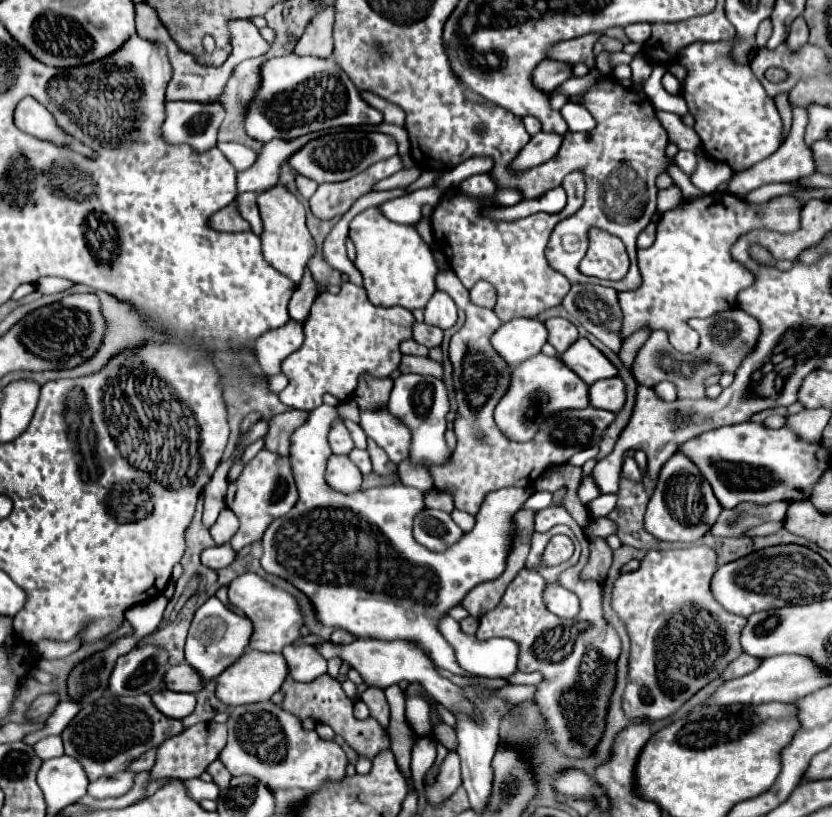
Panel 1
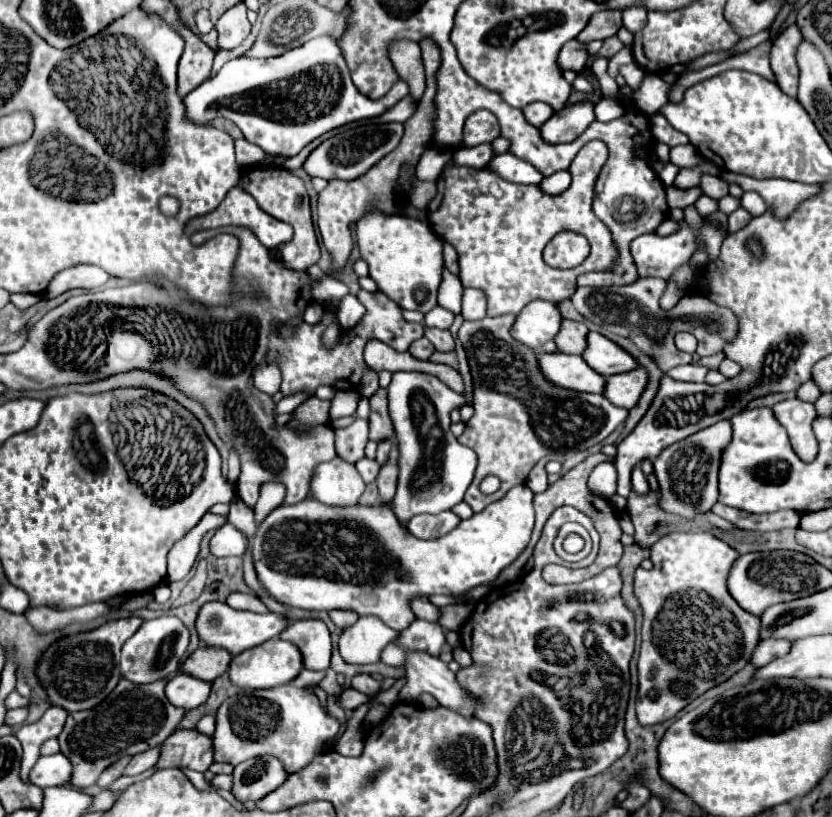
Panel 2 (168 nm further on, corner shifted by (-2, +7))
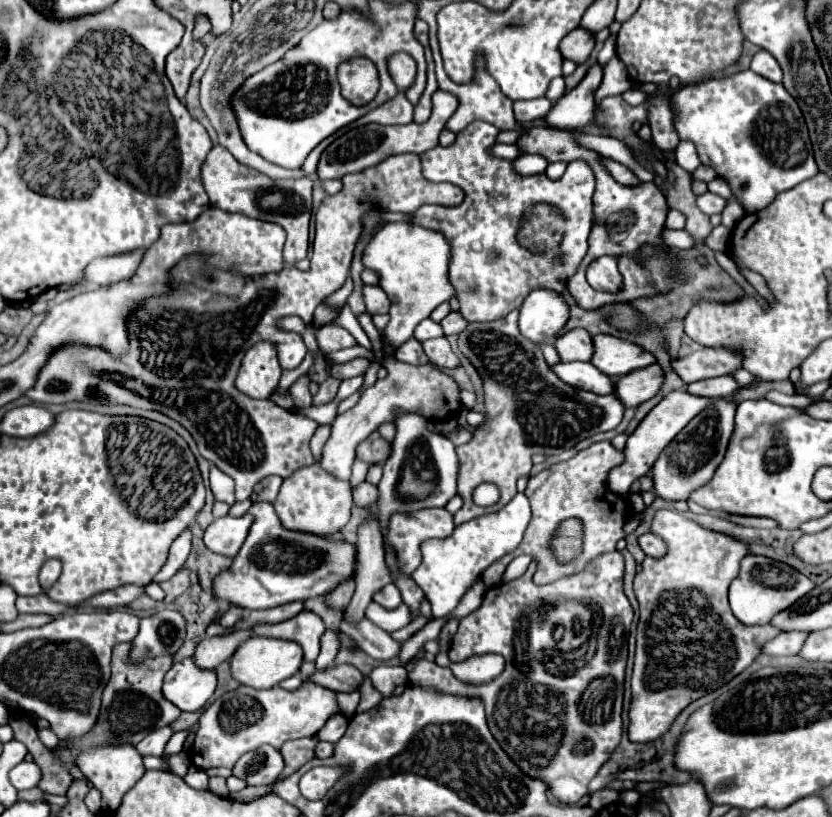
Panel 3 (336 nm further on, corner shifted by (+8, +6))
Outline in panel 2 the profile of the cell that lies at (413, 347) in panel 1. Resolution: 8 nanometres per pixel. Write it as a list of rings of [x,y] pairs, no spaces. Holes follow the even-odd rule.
[[[425,337],[413,341],[411,347],[409,347],[409,353],[411,353],[415,359],[421,359],[421,361],[427,361],[427,359],[433,355],[433,351],[435,351],[435,347],[433,347]]]

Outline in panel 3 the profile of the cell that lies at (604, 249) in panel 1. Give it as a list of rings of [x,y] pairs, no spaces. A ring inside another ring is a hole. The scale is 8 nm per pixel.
[[[471,122],[465,130],[457,134],[457,140],[447,146],[435,146],[433,150],[421,154],[421,164],[423,164],[423,176],[431,182],[451,182],[457,184],[465,192],[465,200],[459,206],[421,206],[413,214],[413,224],[423,226],[427,230],[437,230],[441,232],[449,246],[451,246],[451,260],[449,260],[449,278],[451,284],[457,292],[461,314],[465,316],[467,322],[489,322],[507,316],[511,310],[517,310],[523,302],[523,298],[535,290],[535,288],[549,288],[557,290],[559,294],[567,288],[567,278],[571,278],[577,272],[577,266],[581,264],[583,256],[587,254],[587,238],[591,232],[593,224],[593,210],[591,210],[591,196],[595,190],[595,176],[593,170],[587,162],[573,160],[567,164],[567,170],[561,180],[549,180],[545,174],[537,176],[519,176],[513,172],[511,162],[499,160],[489,156],[487,148],[495,144],[496,137],[500,131],[495,130],[487,122]],[[535,204],[549,204],[559,210],[559,218],[565,226],[565,234],[561,242],[557,244],[555,252],[561,256],[555,258],[545,258],[547,252],[531,252],[519,242],[519,228],[521,228],[521,218],[527,214],[527,210]]]

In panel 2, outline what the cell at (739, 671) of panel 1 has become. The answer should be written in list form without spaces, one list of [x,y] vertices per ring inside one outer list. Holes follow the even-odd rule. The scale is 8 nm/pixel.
[[[763,639],[763,641],[759,641],[759,645],[751,657],[751,663],[755,667],[763,667],[763,665],[771,663],[773,659],[787,655],[789,651],[791,651],[791,641],[787,641],[787,639]]]

